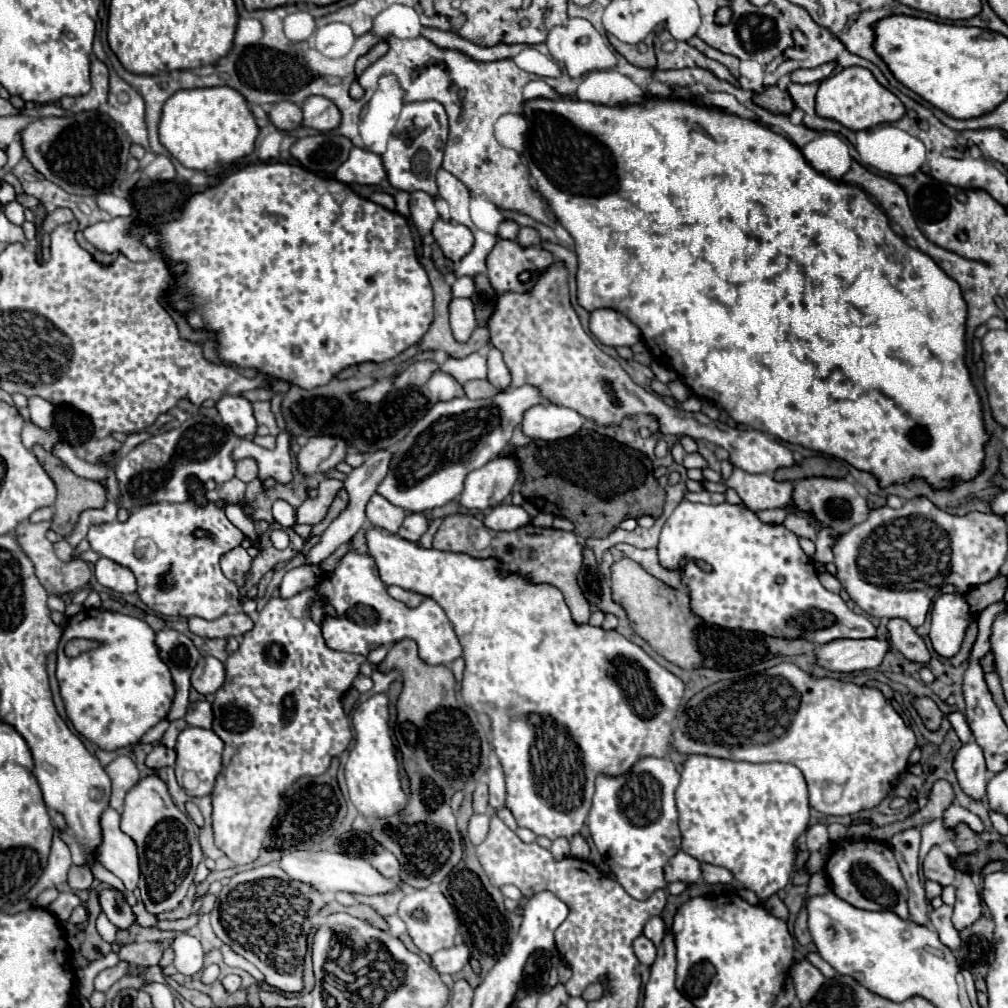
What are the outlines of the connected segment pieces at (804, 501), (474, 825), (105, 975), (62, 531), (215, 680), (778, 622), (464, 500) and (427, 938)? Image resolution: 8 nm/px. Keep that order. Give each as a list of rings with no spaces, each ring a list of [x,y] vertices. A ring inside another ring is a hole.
[[[803,478],[793,482],[793,506],[801,512],[807,512],[815,522],[819,522],[821,530],[817,532],[817,552],[815,560],[829,564],[833,562],[833,546],[837,540],[847,534],[855,524],[861,524],[869,516],[869,506],[863,496],[859,496],[853,482],[845,478]]]
[[[475,814],[469,820],[469,838],[477,846],[481,844],[489,834],[489,814]]]
[[[120,961],[115,968],[107,968],[107,970],[99,972],[97,978],[95,978],[95,990],[99,990],[99,992],[107,992],[119,978],[125,976],[128,967],[129,965],[127,962]]]
[[[41,444],[33,446],[33,454],[37,456],[37,460],[41,462],[41,466],[45,468],[45,472],[49,474],[49,478],[55,482],[55,488],[57,488],[55,516],[51,520],[51,530],[55,534],[67,538],[71,534],[71,530],[75,528],[75,524],[79,520],[79,514],[83,510],[87,510],[87,508],[103,508],[103,504],[105,504],[105,488],[99,482],[95,482],[95,480],[87,480],[87,478],[81,478],[81,476],[73,474],[57,456],[47,452]]]
[[[213,656],[201,658],[201,662],[195,666],[191,674],[191,686],[199,694],[215,694],[223,686],[223,682],[225,682],[225,668]]]
[[[681,502],[667,518],[659,544],[659,562],[667,570],[681,570],[681,582],[689,590],[691,610],[707,624],[715,624],[731,630],[759,632],[773,638],[805,638],[813,644],[827,644],[837,638],[871,638],[875,626],[861,614],[847,608],[839,594],[829,592],[817,578],[811,558],[801,550],[799,538],[783,524],[765,524],[755,512],[749,512],[743,504],[693,504]],[[703,560],[711,564],[711,572],[703,572],[695,562]]]
[[[513,454],[493,458],[485,466],[481,466],[481,468],[473,470],[471,474],[467,474],[465,490],[463,490],[461,498],[459,498],[459,502],[465,508],[471,508],[471,510],[485,510],[485,508],[497,506],[513,492],[513,486],[517,484],[517,480],[519,480],[519,462],[517,462],[517,458]]]
[[[427,890],[409,892],[401,900],[397,916],[407,924],[407,934],[421,952],[435,954],[437,950],[453,946],[453,940],[457,936],[457,916],[441,892],[427,892]]]

